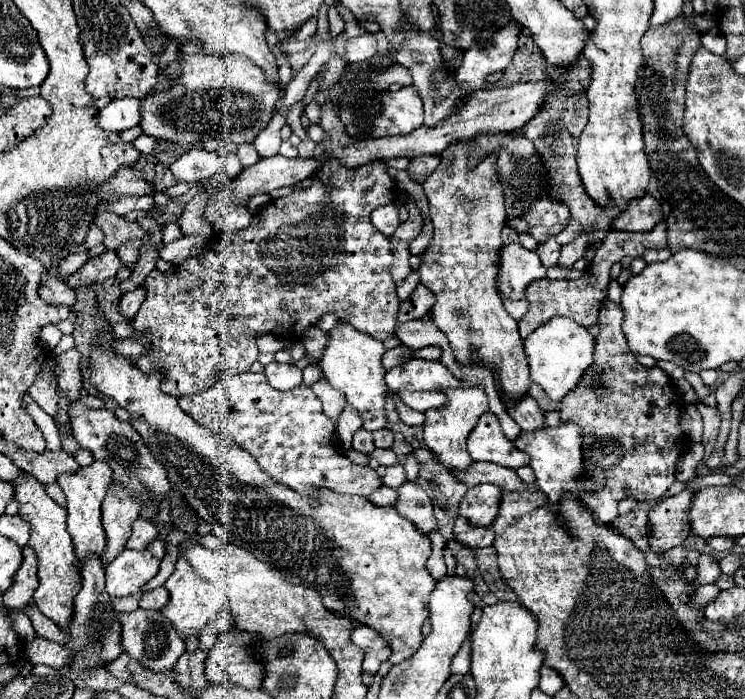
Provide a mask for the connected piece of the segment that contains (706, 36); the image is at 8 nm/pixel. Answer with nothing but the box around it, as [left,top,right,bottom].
[700,28,726,55]

